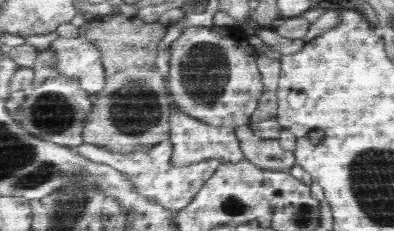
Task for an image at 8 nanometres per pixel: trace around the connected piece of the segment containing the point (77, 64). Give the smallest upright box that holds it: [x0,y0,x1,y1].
[49,35,107,97]

